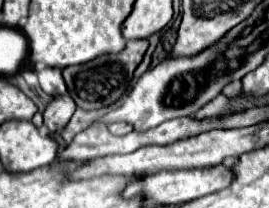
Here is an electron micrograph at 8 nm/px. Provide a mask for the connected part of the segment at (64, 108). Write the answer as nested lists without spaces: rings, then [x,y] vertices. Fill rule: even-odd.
[[[68,95],[54,97],[44,109],[44,125],[50,129],[50,133],[64,129],[66,123],[70,121],[74,109],[76,109],[76,105],[74,105],[72,97],[68,97]]]

